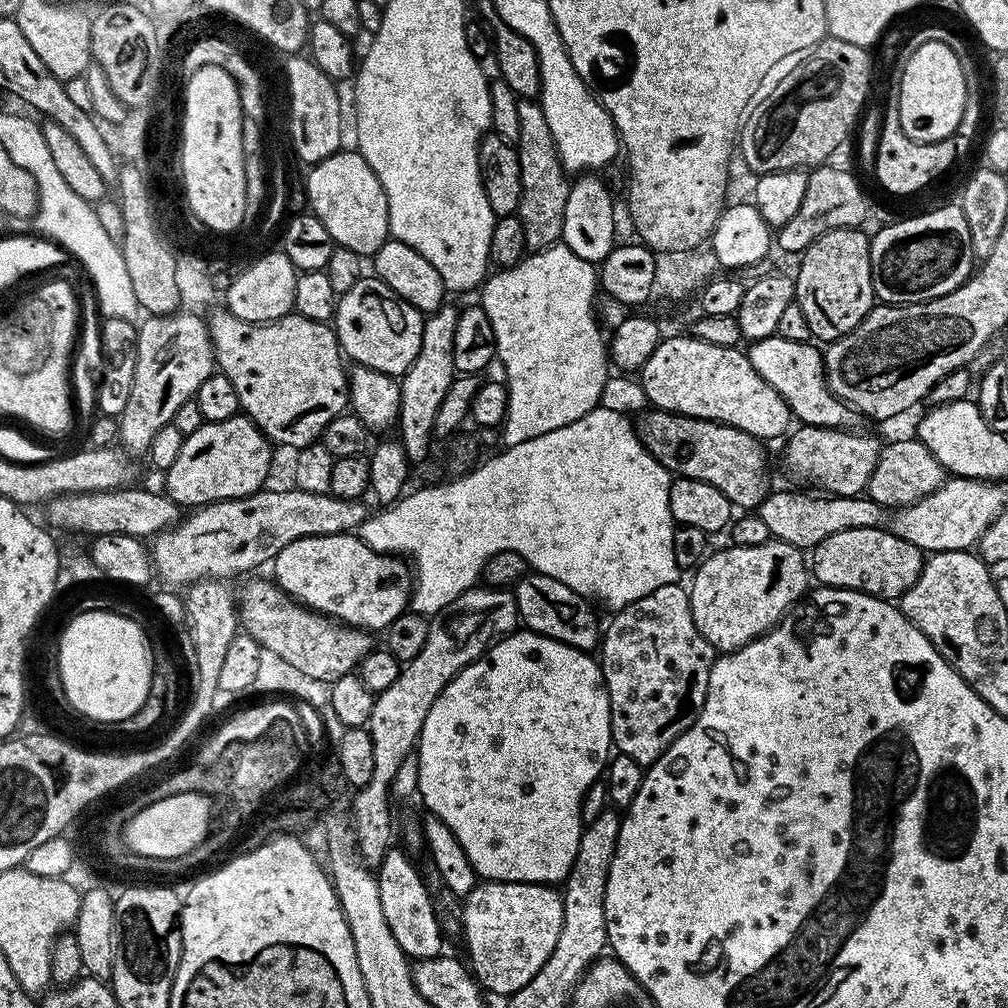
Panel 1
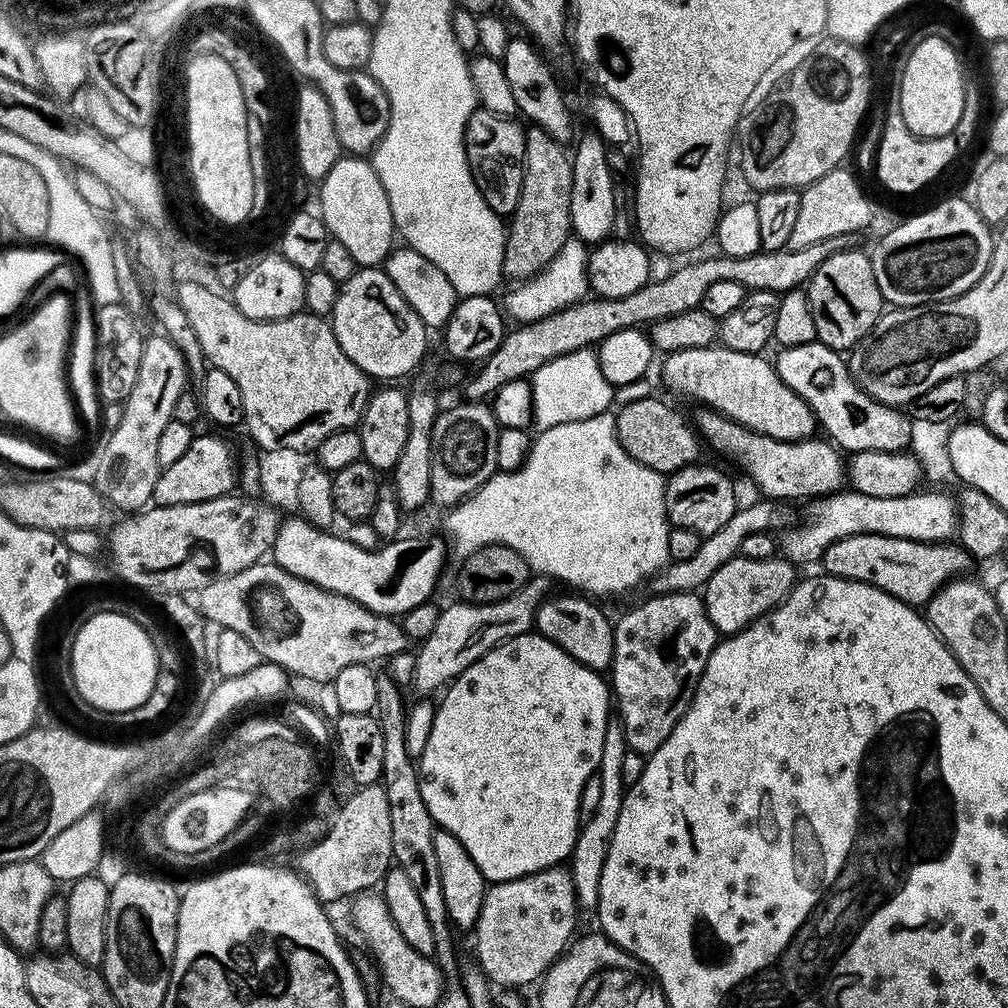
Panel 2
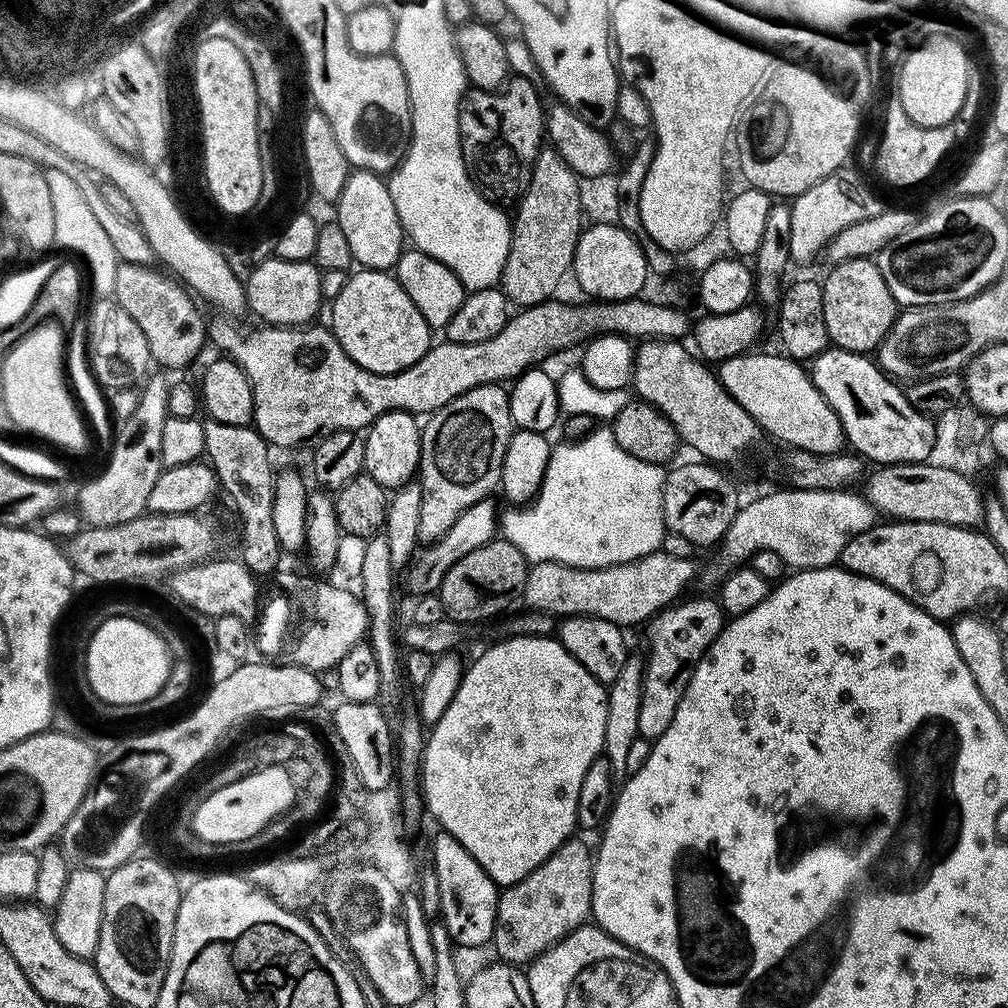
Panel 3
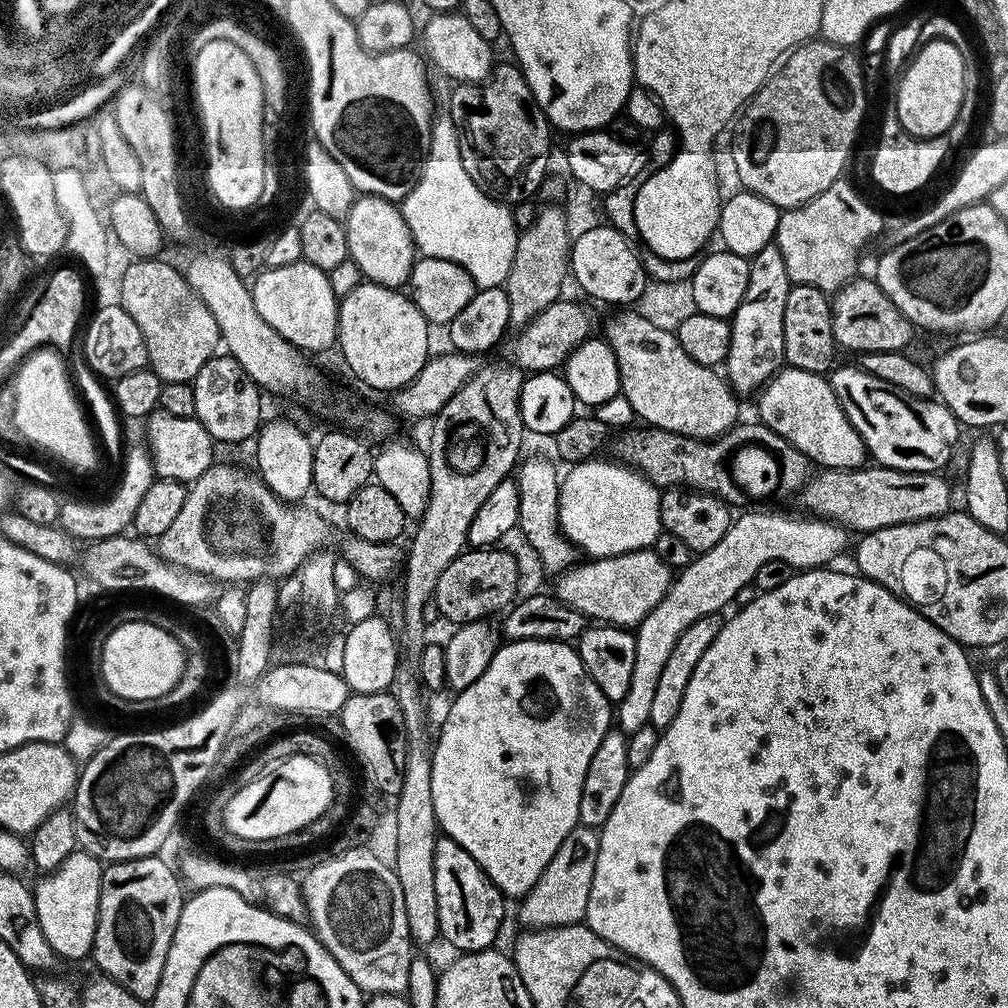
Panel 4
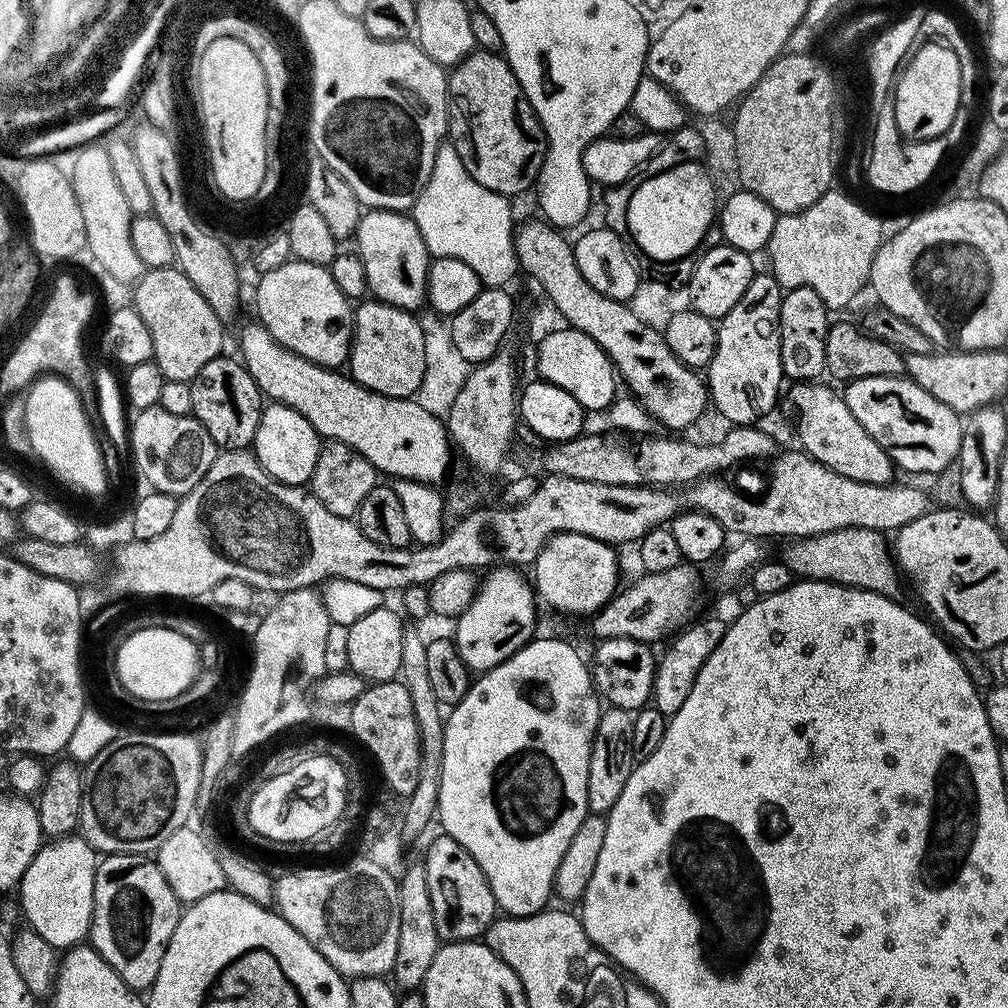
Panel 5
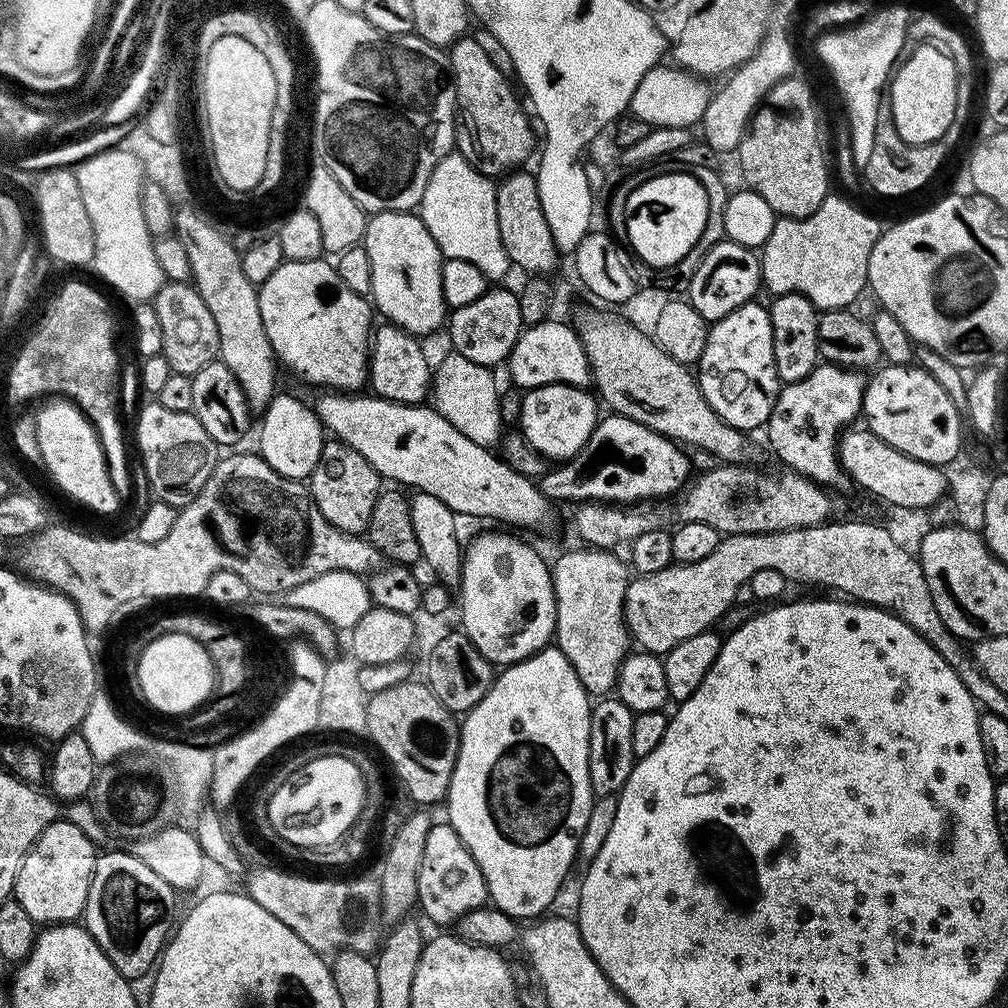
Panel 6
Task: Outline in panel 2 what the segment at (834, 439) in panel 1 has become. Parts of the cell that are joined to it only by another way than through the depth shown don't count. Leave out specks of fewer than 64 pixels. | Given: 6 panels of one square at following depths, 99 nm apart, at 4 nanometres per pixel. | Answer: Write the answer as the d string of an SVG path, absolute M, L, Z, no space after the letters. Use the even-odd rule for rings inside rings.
M701 407L699 411L696 420L694 418L694 427L700 440L714 451L729 456L756 483L761 497L777 502L808 502L813 498L831 496L845 487L845 457L841 449L827 439L775 440L734 422L721 412L713 412L711 408Z

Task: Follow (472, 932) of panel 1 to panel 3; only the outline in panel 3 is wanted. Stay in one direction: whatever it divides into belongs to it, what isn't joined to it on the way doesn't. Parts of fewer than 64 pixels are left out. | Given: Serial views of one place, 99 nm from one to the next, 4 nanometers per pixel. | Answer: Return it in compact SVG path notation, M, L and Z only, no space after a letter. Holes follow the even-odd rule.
M570 838L558 846L558 850L554 850L554 854L542 862L542 866L500 892L496 929L490 944L496 947L500 955L497 957L503 963L527 965L591 917L594 852L576 839Z

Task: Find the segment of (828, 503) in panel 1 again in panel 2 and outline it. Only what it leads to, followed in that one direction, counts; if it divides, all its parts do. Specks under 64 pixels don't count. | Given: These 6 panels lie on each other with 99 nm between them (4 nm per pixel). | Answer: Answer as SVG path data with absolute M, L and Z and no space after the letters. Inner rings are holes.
M756 498L753 504L748 504L745 508L744 505L737 507L734 518L730 518L730 522L726 522L726 526L722 526L722 530L714 530L714 534L703 537L698 550L692 557L686 558L686 562L673 560L651 577L651 591L659 594L662 592L696 592L703 589L704 585L710 582L710 578L714 578L714 573L721 566L726 566L726 562L730 562L735 556L740 555L743 539L748 538L750 534L772 532L780 527L783 529L789 523L789 521L787 522L788 512L784 508L787 507L783 503L767 498Z

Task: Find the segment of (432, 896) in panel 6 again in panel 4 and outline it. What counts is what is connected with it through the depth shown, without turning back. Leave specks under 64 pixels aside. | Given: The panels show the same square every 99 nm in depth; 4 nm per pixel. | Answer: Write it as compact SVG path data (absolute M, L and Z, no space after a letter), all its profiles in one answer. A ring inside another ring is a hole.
M447 838L437 839L432 854L434 894L438 904L440 936L448 944L460 948L461 953L483 952L491 949L504 920L506 897L489 876L474 862L474 858L458 842Z

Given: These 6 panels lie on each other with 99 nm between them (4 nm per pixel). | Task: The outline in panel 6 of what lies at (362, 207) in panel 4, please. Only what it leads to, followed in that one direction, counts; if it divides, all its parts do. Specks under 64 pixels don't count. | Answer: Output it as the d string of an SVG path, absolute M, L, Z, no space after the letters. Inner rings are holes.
M377 212L368 221L368 228L364 231L362 243L366 254L370 254L370 274L372 275L372 295L370 300L374 305L375 311L379 315L381 312L385 321L398 325L402 330L406 330L410 335L417 338L441 331L446 324L446 305L442 294L442 266L444 265L444 260L440 254L440 247L434 242L430 230L424 225L424 221L420 219L419 215L412 212Z

